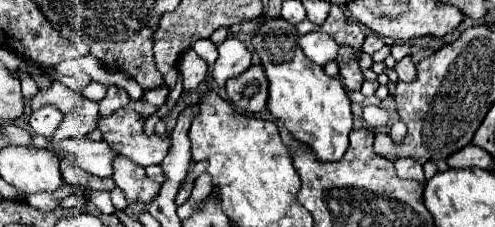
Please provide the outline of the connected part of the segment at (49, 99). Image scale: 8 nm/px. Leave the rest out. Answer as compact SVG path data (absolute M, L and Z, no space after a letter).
M51 81L51 85L47 89L39 89L39 93L35 97L31 97L29 105L33 111L45 107L45 105L53 105L57 107L61 113L71 111L75 105L79 105L81 95L73 93L69 87L65 87L59 81Z

